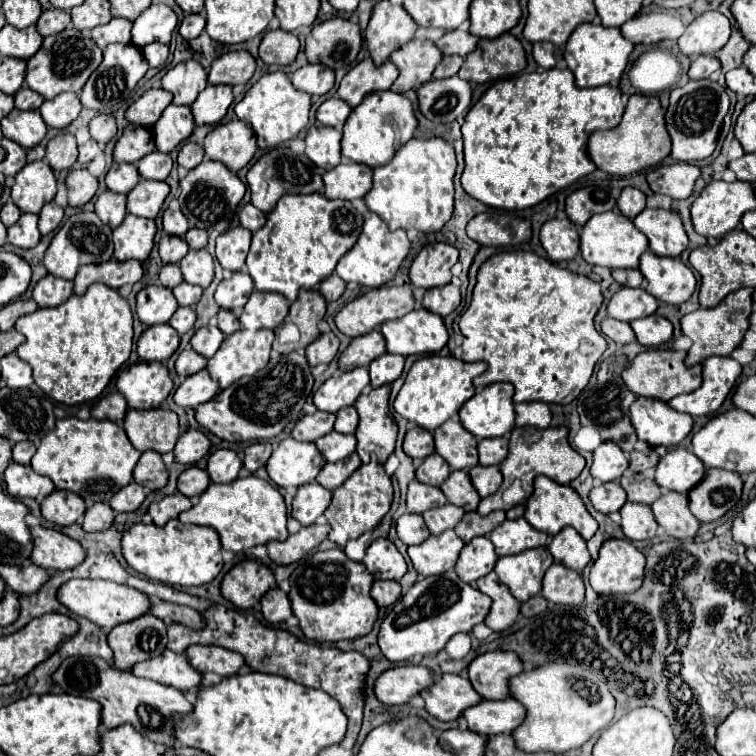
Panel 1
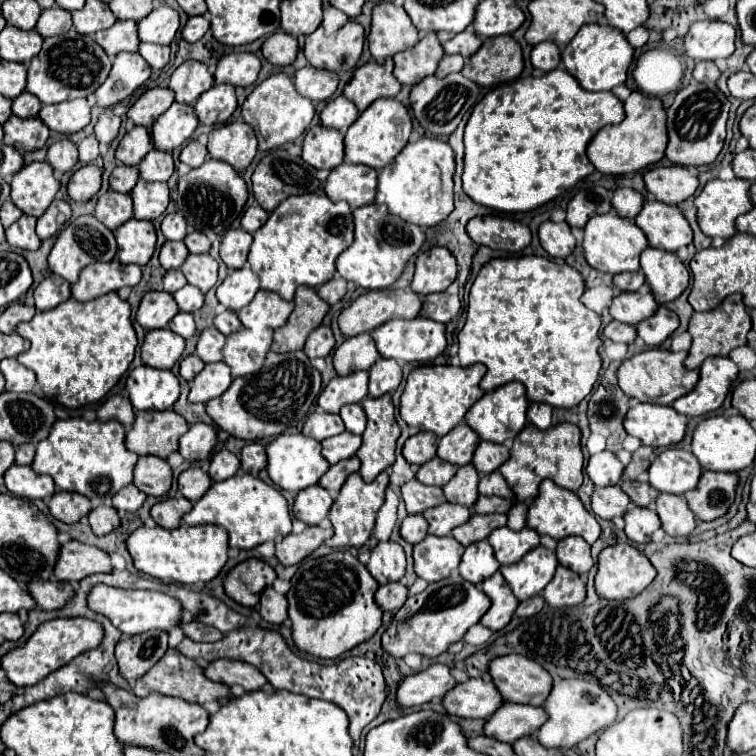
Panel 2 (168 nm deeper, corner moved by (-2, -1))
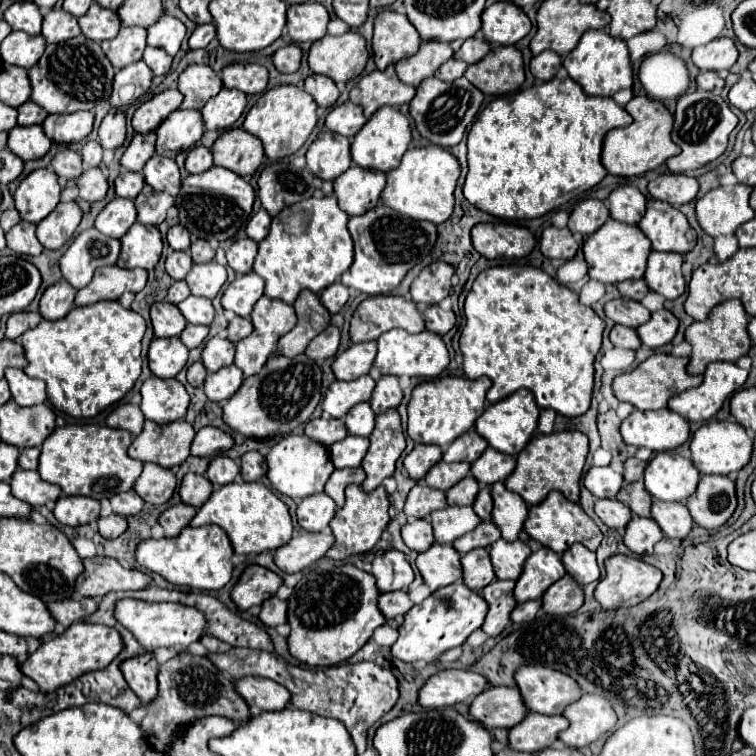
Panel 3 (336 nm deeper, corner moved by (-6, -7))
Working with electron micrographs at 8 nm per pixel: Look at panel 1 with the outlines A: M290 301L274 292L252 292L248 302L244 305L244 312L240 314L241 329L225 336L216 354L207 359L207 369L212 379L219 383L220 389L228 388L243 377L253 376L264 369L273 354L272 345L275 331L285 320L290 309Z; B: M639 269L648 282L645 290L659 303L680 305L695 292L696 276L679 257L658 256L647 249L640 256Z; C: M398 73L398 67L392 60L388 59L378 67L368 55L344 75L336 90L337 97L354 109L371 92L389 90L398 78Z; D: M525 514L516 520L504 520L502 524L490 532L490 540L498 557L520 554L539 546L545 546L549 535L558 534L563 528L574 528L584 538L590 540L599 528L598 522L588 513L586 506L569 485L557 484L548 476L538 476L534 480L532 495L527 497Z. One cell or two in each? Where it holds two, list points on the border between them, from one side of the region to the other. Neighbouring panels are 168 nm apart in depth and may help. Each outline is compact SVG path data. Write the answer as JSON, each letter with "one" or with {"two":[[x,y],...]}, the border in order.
{"A":{"two":[[241,327],[248,329],[266,327],[275,330]]},"B":"one","C":"one","D":{"two":[[523,516],[531,525],[549,534]]}}

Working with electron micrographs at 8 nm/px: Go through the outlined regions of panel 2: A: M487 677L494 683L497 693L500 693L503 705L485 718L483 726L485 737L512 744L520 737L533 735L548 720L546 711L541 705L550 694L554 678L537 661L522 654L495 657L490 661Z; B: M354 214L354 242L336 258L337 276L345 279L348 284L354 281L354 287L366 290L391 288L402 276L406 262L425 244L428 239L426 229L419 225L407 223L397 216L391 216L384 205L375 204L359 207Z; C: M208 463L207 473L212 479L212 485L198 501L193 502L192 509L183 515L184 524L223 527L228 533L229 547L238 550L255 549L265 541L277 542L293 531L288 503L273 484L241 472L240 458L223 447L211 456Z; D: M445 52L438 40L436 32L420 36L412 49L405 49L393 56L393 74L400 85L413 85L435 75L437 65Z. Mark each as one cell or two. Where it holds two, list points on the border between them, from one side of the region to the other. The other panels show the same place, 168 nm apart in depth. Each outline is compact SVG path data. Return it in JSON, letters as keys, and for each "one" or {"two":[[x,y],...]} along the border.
{"A":{"two":[[503,703],[526,703],[540,706]]},"B":"one","C":{"two":[[240,472],[238,471],[224,480],[212,482]]},"D":"one"}

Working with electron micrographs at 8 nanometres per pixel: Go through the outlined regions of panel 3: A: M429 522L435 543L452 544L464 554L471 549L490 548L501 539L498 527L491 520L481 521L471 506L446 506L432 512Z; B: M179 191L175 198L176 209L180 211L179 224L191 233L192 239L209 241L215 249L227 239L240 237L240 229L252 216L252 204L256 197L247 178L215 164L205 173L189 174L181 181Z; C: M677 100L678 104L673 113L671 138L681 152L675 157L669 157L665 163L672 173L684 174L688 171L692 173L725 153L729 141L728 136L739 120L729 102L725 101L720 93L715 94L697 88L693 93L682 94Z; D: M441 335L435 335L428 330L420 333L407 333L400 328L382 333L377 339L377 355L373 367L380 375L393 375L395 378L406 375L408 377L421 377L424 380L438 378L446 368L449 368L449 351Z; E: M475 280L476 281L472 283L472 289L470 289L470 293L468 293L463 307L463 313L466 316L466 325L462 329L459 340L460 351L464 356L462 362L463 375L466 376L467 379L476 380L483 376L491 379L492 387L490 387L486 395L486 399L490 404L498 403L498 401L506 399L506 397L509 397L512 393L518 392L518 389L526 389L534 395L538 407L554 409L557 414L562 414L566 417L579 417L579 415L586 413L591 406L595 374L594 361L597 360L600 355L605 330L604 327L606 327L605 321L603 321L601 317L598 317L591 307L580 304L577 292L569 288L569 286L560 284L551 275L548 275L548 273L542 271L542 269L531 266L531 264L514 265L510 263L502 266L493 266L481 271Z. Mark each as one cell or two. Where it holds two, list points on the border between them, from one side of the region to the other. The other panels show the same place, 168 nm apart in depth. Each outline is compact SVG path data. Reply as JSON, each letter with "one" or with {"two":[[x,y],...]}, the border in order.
{"A":{"two":[[481,522],[466,532],[451,543]]},"B":"one","C":"one","D":"one","E":"one"}

